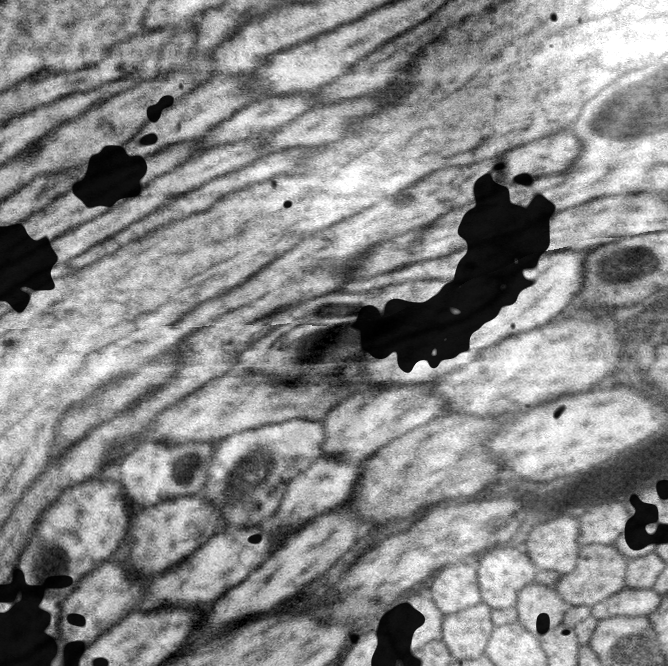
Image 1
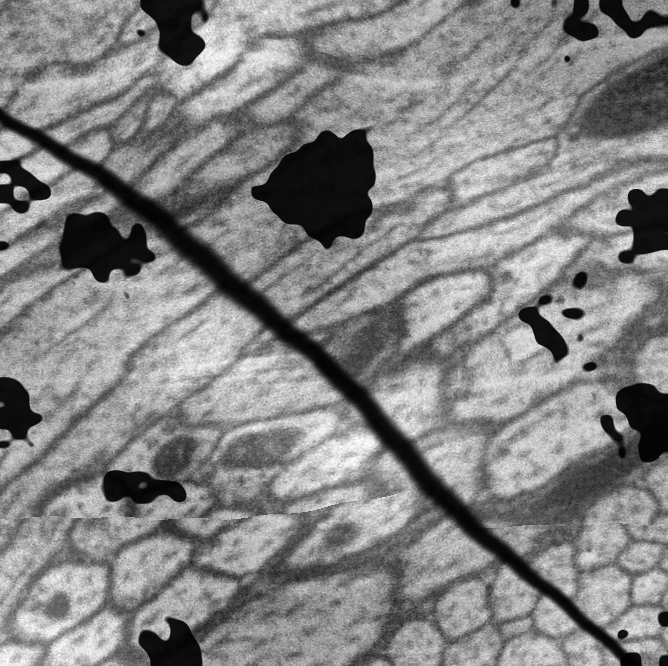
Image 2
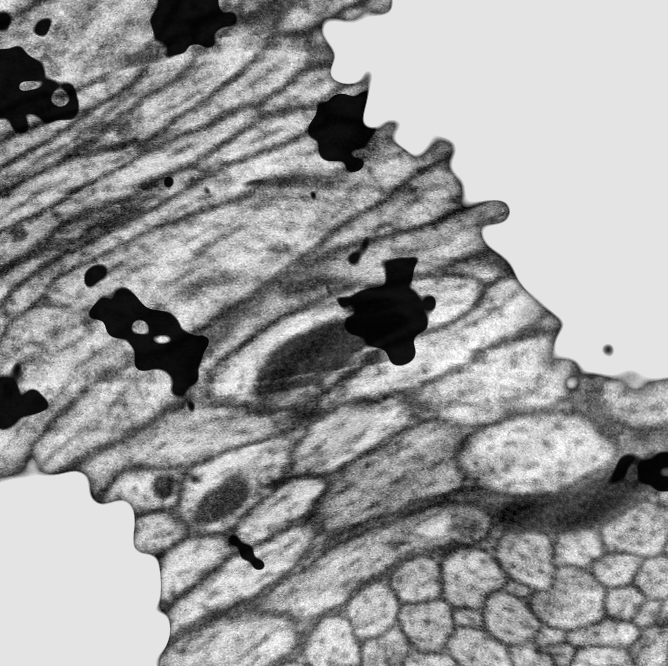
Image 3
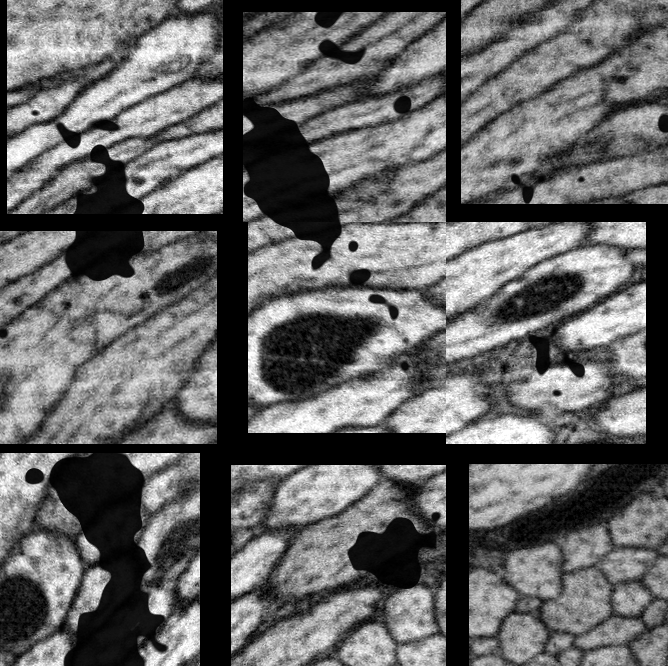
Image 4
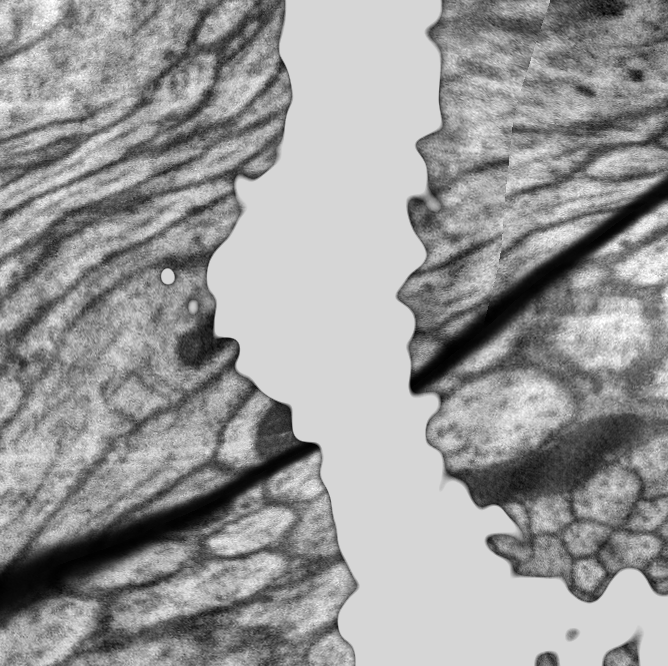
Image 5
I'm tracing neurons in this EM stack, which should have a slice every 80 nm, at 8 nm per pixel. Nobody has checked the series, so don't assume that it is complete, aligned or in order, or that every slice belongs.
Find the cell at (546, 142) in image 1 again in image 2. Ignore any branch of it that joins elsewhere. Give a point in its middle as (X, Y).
(489, 174)

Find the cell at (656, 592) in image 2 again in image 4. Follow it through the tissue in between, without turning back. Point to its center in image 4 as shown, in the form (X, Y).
(631, 598)

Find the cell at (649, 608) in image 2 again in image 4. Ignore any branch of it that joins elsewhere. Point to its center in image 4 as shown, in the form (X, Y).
(617, 630)

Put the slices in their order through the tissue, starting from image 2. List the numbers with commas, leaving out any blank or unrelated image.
2, 1, 3, 5, 4

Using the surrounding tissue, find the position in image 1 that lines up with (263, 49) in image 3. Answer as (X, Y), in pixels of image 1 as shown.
(238, 63)

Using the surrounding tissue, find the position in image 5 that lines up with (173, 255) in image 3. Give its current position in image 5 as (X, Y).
(174, 296)

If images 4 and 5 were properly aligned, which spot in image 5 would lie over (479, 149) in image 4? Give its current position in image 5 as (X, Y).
(461, 199)

